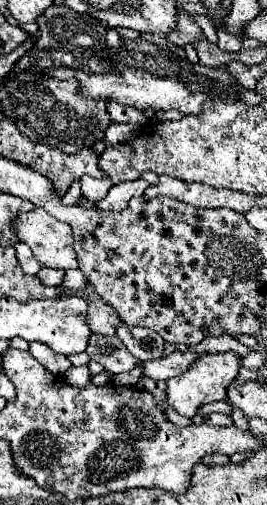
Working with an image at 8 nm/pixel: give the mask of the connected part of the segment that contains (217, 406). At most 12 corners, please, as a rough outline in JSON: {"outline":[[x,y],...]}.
{"outline":[[222,400],[202,406],[197,413],[230,415],[231,406]]}

